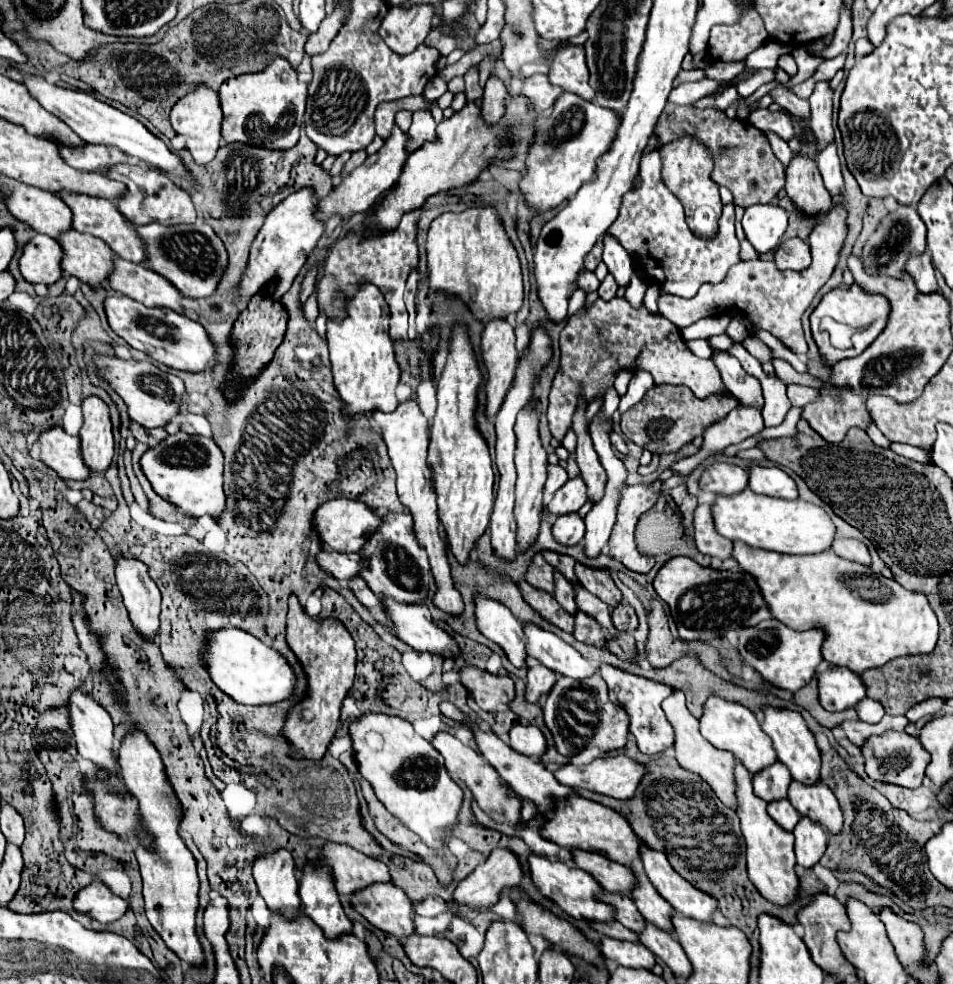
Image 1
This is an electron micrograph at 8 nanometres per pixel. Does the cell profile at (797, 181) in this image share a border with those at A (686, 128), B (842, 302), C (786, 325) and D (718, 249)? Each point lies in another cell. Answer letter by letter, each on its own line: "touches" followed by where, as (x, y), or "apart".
A: touches (785, 178)
B: apart
C: touches (827, 213)
D: apart

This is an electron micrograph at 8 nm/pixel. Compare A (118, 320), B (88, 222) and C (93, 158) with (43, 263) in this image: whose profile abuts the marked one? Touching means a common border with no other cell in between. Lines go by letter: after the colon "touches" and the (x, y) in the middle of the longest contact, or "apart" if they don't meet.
A: apart
B: apart
C: apart

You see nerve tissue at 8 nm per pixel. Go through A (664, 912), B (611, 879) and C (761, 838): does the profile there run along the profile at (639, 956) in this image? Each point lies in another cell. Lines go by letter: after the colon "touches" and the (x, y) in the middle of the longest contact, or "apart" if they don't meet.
A: apart
B: apart
C: apart

